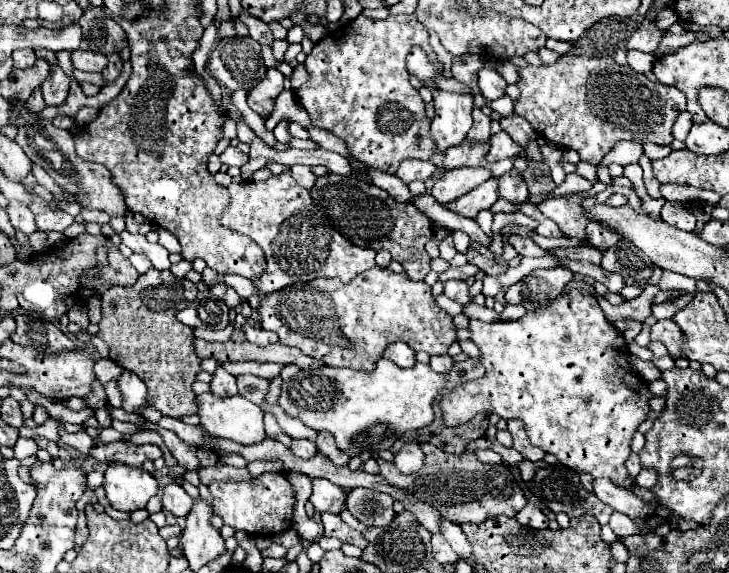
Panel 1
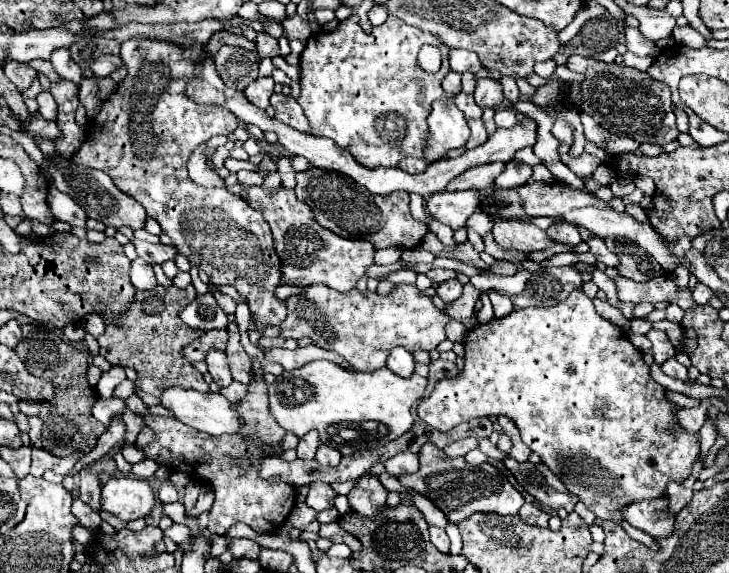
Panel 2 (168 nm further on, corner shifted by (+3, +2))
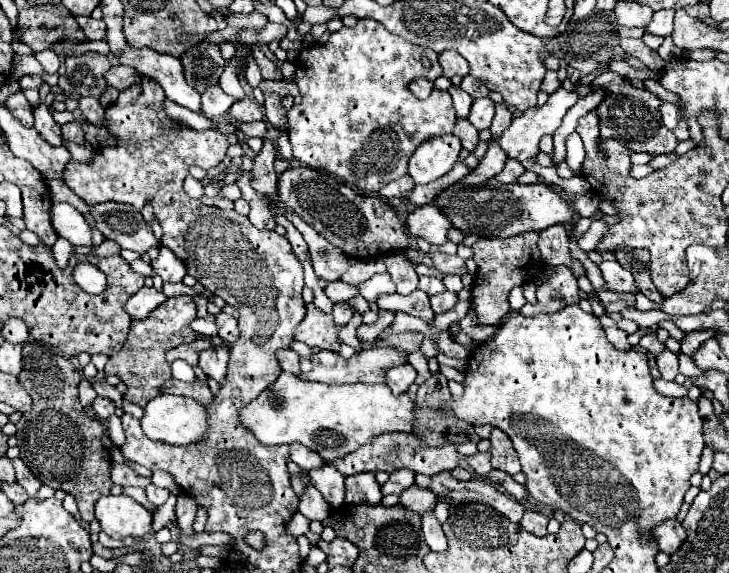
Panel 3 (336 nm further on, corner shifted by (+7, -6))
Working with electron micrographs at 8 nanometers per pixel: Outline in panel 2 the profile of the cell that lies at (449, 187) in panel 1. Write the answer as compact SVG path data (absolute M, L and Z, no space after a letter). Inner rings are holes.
M493 162L493 164L485 164L485 166L475 166L475 168L469 168L465 170L463 174L455 176L445 192L457 192L457 190L483 190L483 188L489 188L491 182L499 176L499 172L505 168L505 164L501 162Z

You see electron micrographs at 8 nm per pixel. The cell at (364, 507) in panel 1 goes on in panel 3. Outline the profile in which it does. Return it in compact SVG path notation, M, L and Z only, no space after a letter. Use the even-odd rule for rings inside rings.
M361 472L345 478L347 504L379 504L383 498L373 472Z

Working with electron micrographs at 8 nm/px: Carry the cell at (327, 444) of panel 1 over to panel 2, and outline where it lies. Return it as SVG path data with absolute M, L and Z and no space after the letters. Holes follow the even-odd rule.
M321 444L317 448L317 454L315 454L315 460L319 464L325 464L325 466L337 466L337 462L341 460L341 452L335 450L335 448L329 448L325 444Z

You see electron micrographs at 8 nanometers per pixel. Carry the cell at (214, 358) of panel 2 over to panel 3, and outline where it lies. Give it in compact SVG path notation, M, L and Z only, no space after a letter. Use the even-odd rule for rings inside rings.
M225 344L211 346L201 352L199 366L203 368L203 372L209 378L215 378L217 382L221 382L227 372L227 360L229 360L229 346L225 346Z

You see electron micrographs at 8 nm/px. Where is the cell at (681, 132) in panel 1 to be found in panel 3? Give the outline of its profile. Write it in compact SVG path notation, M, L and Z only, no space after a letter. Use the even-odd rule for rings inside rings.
M663 102L661 104L661 120L669 130L675 130L675 126L677 126L677 108L669 102Z

